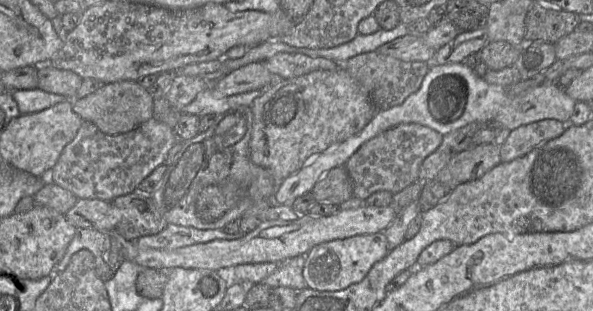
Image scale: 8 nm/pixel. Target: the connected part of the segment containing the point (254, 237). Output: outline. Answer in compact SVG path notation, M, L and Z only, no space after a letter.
M364 204L357 209L338 210L330 216L300 215L294 221L262 221L252 232L237 240L213 240L206 243L198 243L173 250L139 249L136 242L125 243L125 259L131 260L142 268L151 268L170 271L174 268L185 269L210 269L214 271L229 270L229 268L241 264L250 263L280 263L284 260L305 256L313 247L324 242L338 239L346 239L357 235L375 234L383 232L396 218L397 211L392 206L377 207Z

